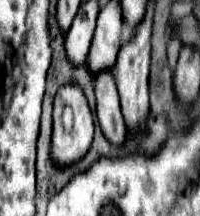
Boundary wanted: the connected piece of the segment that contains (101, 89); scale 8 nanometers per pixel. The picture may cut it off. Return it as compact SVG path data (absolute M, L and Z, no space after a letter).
M111 71L97 75L95 97L97 97L97 119L105 139L111 145L121 147L125 143L125 123L119 107L117 85L115 79L111 77Z

